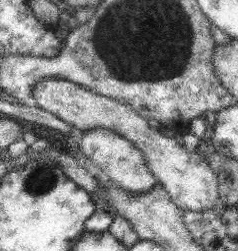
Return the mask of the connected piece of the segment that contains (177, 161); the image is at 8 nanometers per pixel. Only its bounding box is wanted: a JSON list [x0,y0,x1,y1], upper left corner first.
[31,78,217,212]

